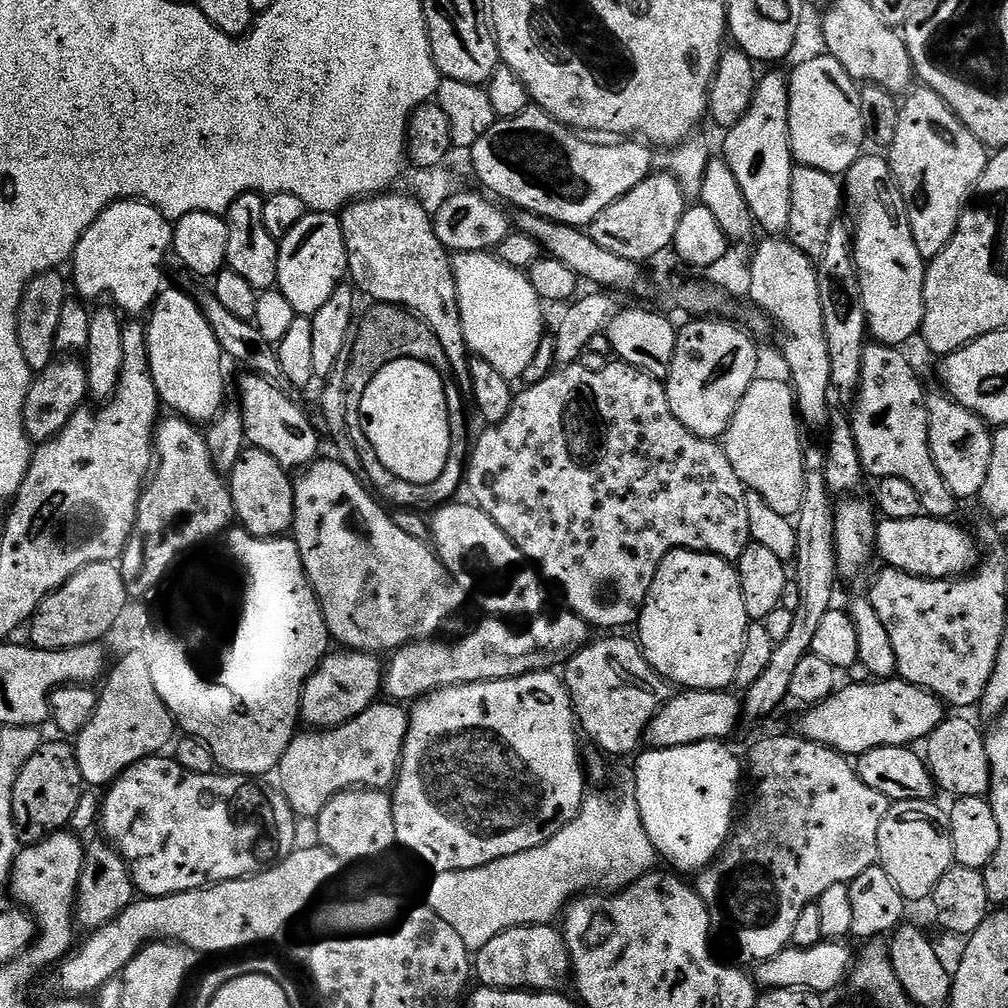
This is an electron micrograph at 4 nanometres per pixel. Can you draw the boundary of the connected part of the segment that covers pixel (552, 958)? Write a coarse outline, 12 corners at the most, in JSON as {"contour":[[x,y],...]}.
{"contour":[[552,924],[511,928],[474,953],[486,988],[567,993]]}

